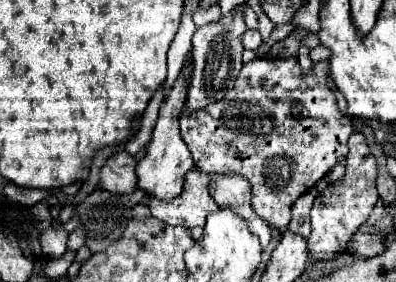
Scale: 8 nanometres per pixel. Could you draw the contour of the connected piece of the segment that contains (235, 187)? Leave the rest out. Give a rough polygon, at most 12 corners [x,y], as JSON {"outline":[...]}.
{"outline":[[207,173],[217,205],[233,205],[265,247],[269,225],[251,207],[249,181],[239,173]]}

